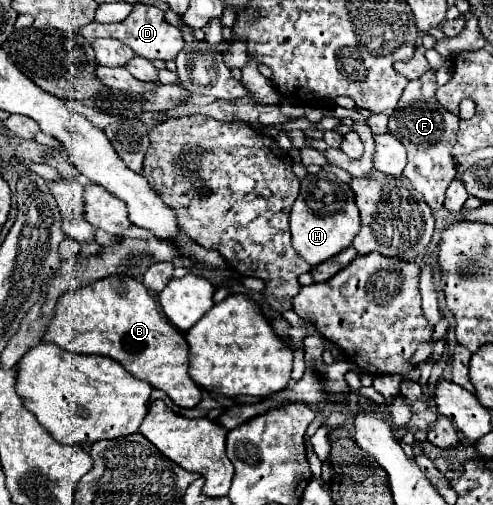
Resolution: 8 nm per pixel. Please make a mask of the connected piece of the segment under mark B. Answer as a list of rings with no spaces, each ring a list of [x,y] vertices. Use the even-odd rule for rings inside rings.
[[[108,276],[66,292],[56,304],[56,314],[48,324],[44,340],[76,354],[110,356],[132,376],[164,390],[182,408],[194,408],[202,400],[202,390],[188,374],[190,362],[184,334],[162,320],[146,286],[136,278]]]

